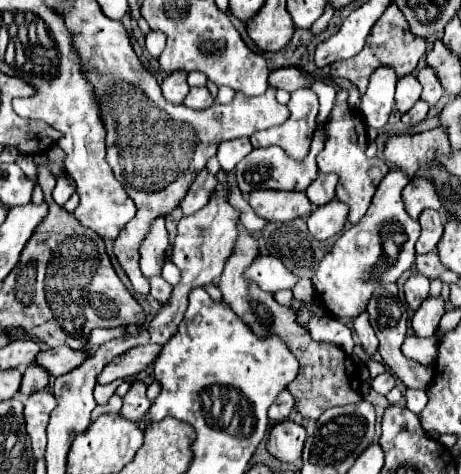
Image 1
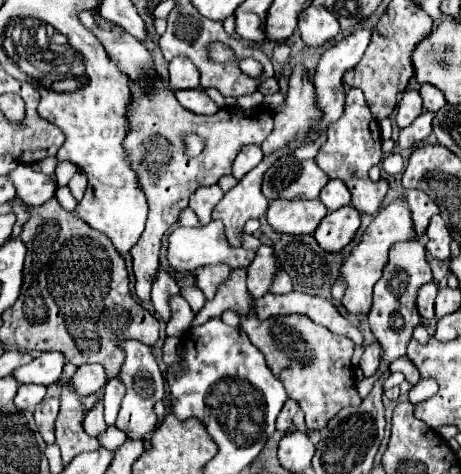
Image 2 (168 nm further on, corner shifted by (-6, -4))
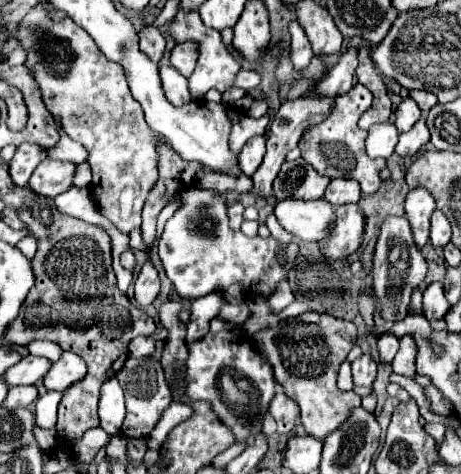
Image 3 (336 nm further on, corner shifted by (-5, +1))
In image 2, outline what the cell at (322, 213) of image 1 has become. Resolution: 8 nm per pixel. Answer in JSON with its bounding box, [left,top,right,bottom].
[314,206,360,252]

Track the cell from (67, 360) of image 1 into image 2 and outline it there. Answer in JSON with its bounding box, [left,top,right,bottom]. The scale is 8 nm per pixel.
[12,352,64,384]

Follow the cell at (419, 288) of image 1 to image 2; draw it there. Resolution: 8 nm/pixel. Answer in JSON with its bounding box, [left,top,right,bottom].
[418,282,438,320]

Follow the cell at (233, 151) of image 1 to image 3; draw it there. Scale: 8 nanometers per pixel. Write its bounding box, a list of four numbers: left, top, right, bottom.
[239,137,265,175]

